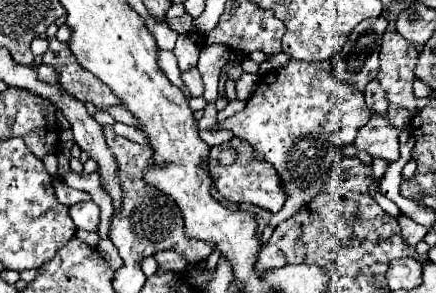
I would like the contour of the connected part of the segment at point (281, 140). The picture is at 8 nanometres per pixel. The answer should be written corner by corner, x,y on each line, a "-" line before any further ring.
289,60
287,66
261,76
259,86
241,114
221,122
216,116
215,102
207,102
205,116
197,122
197,128
213,130
217,125
220,129
231,130
235,136
249,142
255,154
271,162
279,172
289,198
283,210
271,216
269,226
277,226
323,190
327,172
341,160
339,142
355,140
357,130
369,122
371,108
365,104
361,92
333,80
331,62

